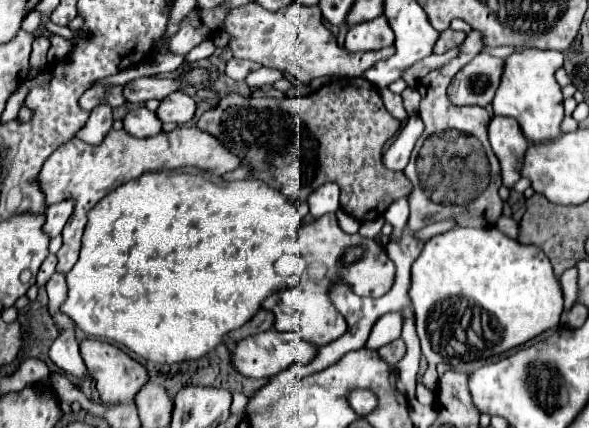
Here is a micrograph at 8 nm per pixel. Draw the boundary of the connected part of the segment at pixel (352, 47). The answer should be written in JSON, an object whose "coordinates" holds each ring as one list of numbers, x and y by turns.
{"coordinates":[[378,16,374,20,350,26,344,46,350,54,356,54,356,52,366,52,366,50,380,50,392,44,394,44,392,28,386,16]]}

